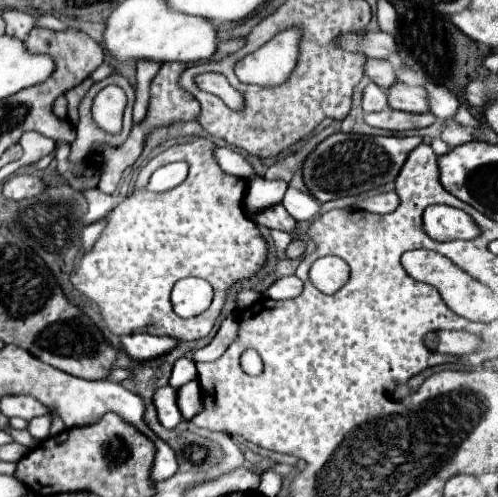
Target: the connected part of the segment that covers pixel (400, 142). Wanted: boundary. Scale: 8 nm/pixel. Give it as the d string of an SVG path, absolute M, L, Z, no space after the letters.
M334 133L328 139L324 139L304 161L304 183L320 203L338 197L360 195L364 191L392 183L398 177L408 155L420 143L422 137L368 137Z

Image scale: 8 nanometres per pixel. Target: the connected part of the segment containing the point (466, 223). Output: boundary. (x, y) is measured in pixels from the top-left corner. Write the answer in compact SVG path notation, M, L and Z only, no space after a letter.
M430 205L428 213L424 213L424 229L438 241L472 239L480 235L474 219L468 213L448 205Z

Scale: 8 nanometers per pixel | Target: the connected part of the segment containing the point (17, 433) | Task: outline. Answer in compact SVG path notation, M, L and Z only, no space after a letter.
M7 427L6 431L12 436L13 440L29 449L34 449L38 442L25 430L16 430L11 427Z

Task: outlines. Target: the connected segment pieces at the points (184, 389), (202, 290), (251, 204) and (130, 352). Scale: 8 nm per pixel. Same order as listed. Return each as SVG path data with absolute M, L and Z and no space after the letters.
M198 379L190 381L178 389L177 405L186 420L191 420L204 409L200 395L202 395L202 391Z
M188 277L174 285L172 305L176 315L186 319L204 312L210 306L213 296L213 288L206 280Z
M263 177L251 179L242 203L246 213L252 215L280 203L287 187L283 180L267 180Z
M120 335L120 343L124 353L136 361L136 363L144 363L144 361L152 361L156 357L160 357L162 353L168 353L168 349L174 349L180 339L176 337L154 337L154 335Z

